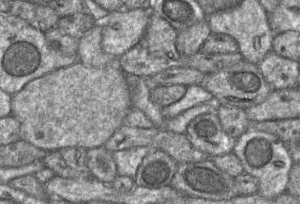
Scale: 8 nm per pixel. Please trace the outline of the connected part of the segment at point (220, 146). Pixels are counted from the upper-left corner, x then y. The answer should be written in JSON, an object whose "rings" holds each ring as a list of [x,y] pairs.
{"rings":[[[214,113],[201,114],[191,120],[186,135],[195,149],[209,156],[230,153],[236,143],[236,139],[223,130]]]}

